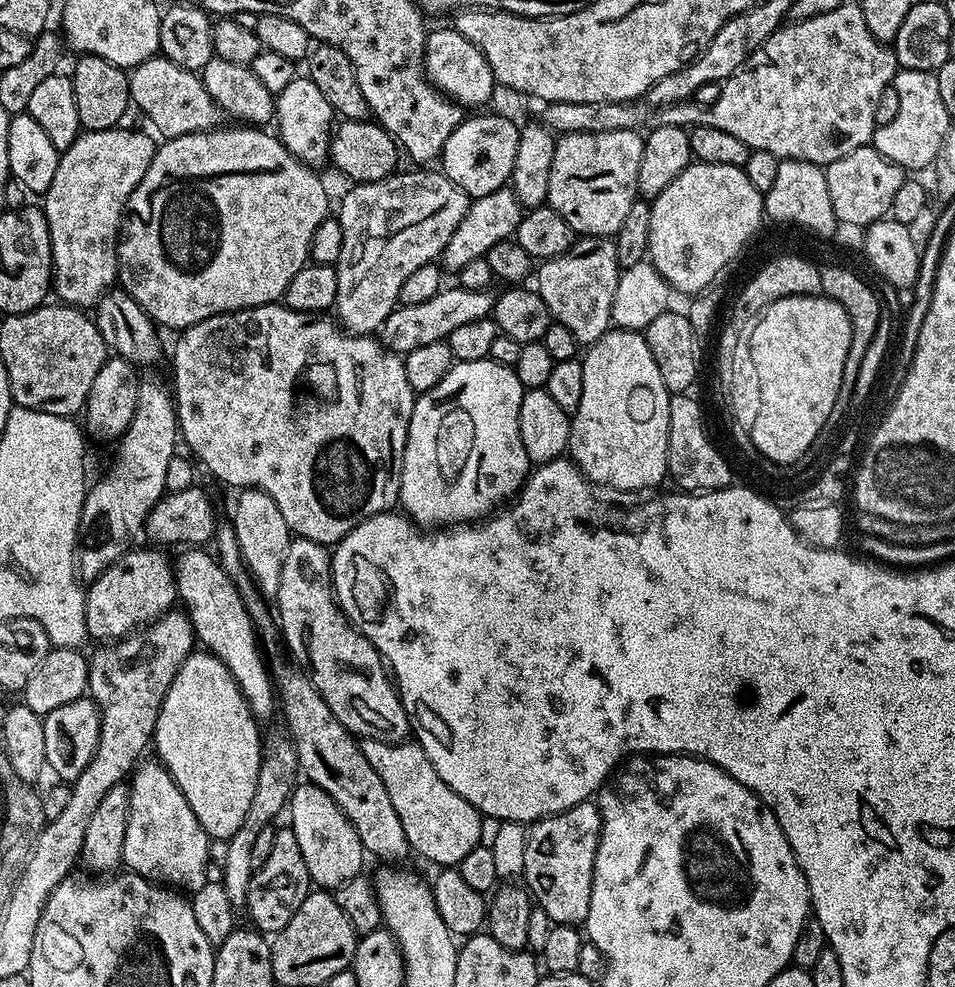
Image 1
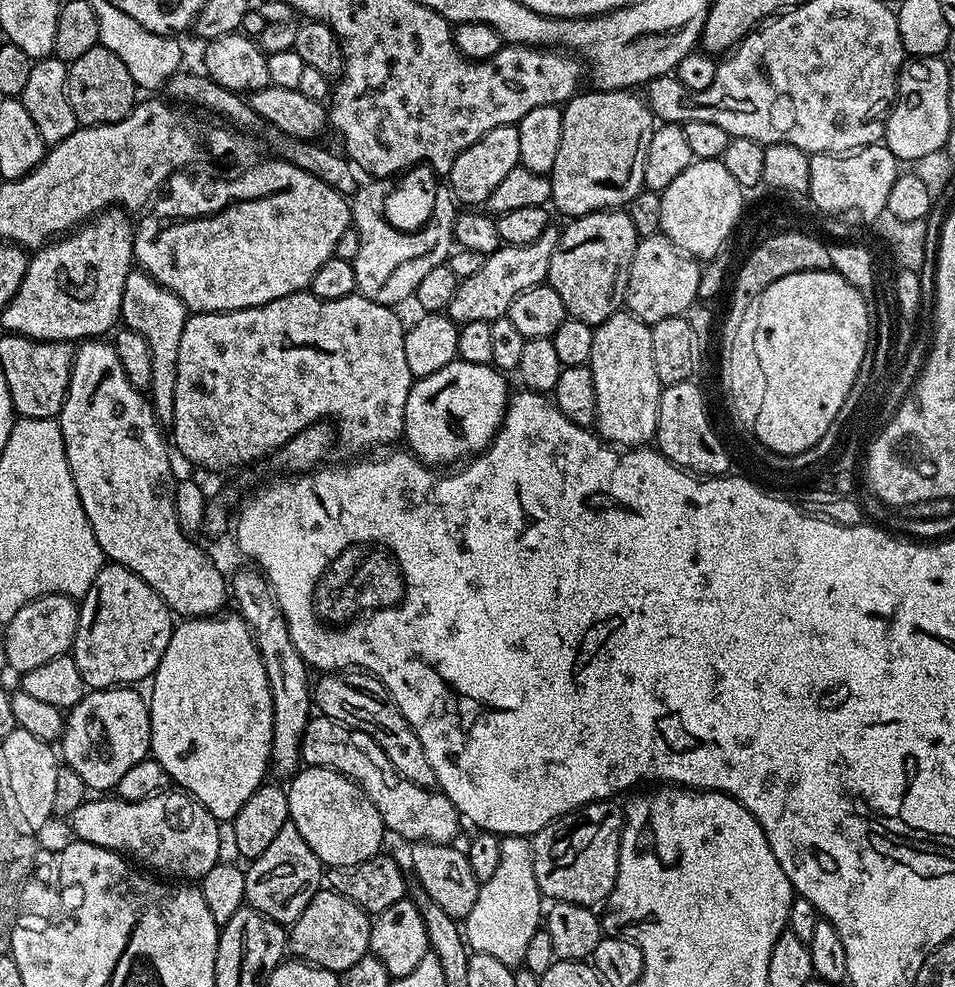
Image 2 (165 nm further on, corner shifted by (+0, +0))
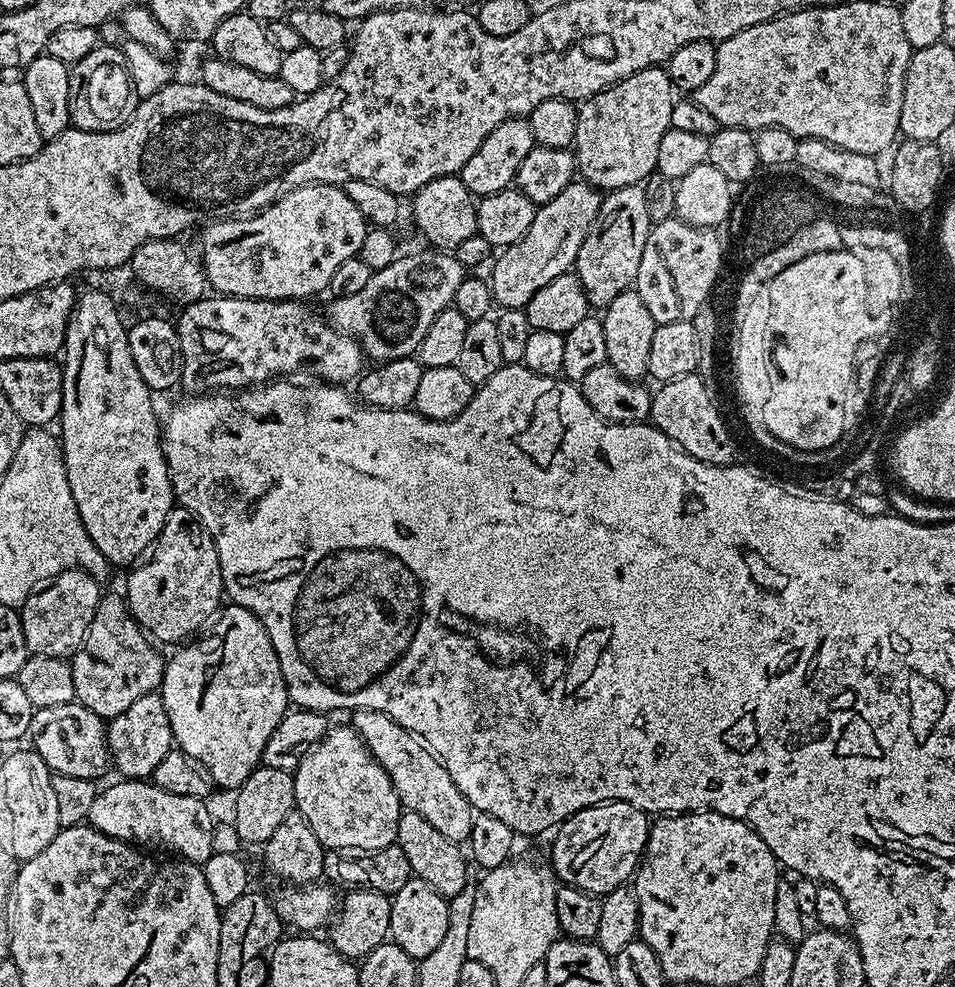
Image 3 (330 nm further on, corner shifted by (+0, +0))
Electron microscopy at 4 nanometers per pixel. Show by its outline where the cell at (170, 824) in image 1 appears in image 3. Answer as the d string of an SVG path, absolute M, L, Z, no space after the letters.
M120 778L117 781L117 784L112 784L109 788L101 787L97 791L86 819L91 827L141 850L171 854L173 857L189 860L191 864L203 866L212 857L214 817L201 797L170 794L170 790L162 790L147 779Z

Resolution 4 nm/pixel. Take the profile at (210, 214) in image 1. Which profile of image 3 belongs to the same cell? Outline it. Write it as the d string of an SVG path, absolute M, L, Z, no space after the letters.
M303 184L300 188L291 189L292 204L290 200L283 196L279 197L284 203L284 214L276 212L274 220L262 222L262 224L254 224L250 230L244 230L242 234L228 238L224 242L206 242L206 240L198 240L198 255L204 266L204 278L207 287L213 293L222 296L241 296L244 300L299 300L301 302L307 301L307 296L316 296L320 291L325 291L328 288L330 278L334 278L334 270L338 270L338 266L342 266L342 262L346 262L346 258L351 256L359 256L360 247L362 246L362 238L366 238L370 224L365 220L362 211L354 206L354 202L344 193L343 187L334 184Z

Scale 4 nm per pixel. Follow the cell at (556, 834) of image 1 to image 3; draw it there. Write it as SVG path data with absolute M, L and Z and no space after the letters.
M625 800L592 804L566 818L555 829L550 867L561 885L605 897L615 888L625 887L640 867L648 841L649 813Z

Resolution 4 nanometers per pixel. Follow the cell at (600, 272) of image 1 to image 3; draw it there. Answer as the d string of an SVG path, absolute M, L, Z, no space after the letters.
M641 185L611 189L601 199L598 218L582 242L574 265L591 307L605 308L618 294L633 287L651 225Z

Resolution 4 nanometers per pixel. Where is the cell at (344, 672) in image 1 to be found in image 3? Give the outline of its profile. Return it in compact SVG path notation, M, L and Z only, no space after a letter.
M356 710L351 713L350 727L362 738L370 753L386 770L390 782L394 786L394 794L398 794L403 811L413 812L426 818L438 834L450 838L450 842L463 845L470 834L474 809L472 803L454 786L454 778L446 774L446 766L438 762L438 758L424 741L394 722L385 712L366 712Z

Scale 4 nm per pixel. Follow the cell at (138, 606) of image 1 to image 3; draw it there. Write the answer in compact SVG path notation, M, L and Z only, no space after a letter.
M101 595L84 644L70 660L75 703L86 706L86 710L94 710L94 714L101 718L111 718L125 712L133 702L138 702L138 698L157 691L164 676L166 660L156 653L155 647L157 645L132 617L123 595Z

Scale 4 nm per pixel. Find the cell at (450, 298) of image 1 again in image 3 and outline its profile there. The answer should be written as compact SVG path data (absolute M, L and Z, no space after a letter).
M573 182L562 194L537 207L530 230L491 261L492 277L487 277L486 283L492 289L493 301L501 309L525 308L546 282L554 282L554 278L573 271L578 250L598 218L601 199L601 189L587 182Z

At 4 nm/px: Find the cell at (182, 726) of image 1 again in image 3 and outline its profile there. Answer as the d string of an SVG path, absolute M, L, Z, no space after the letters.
M229 603L219 609L211 628L212 632L205 631L203 634L189 639L187 643L173 651L177 652L172 657L170 655L167 657L164 676L160 680L158 691L162 702L166 706L166 714L170 718L170 730L172 731L175 747L179 751L185 752L191 760L195 760L215 787L217 784L220 788L235 790L239 788L242 782L246 782L246 778L250 778L250 774L254 769L261 767L266 742L270 742L270 734L274 734L274 730L278 730L278 722L282 722L285 712L289 711L290 701L286 690L286 682L282 678L282 666L278 666L278 654L274 654L274 642L270 642L270 634L266 634L266 626L262 626L262 622L250 609Z

